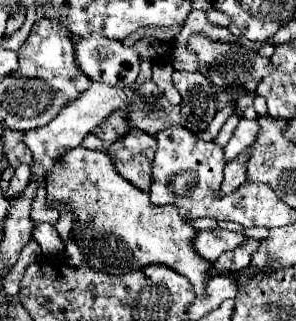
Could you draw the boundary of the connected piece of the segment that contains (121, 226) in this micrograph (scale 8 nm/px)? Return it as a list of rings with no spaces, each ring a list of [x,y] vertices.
[[[83,146],[69,150],[61,160],[57,160],[53,172],[45,180],[45,188],[47,188],[47,208],[53,208],[53,202],[65,202],[61,210],[73,214],[75,220],[73,228],[77,230],[73,240],[79,246],[89,268],[97,272],[125,274],[127,270],[139,270],[149,264],[165,264],[183,274],[185,278],[189,278],[197,296],[201,296],[201,292],[205,290],[205,284],[211,278],[209,272],[211,264],[207,260],[201,260],[201,256],[193,252],[193,246],[189,246],[189,238],[193,238],[193,232],[197,230],[189,222],[185,222],[185,218],[179,216],[179,210],[175,206],[151,204],[147,192],[133,188],[133,184],[129,184],[115,172],[109,154],[101,150],[87,150]]]

